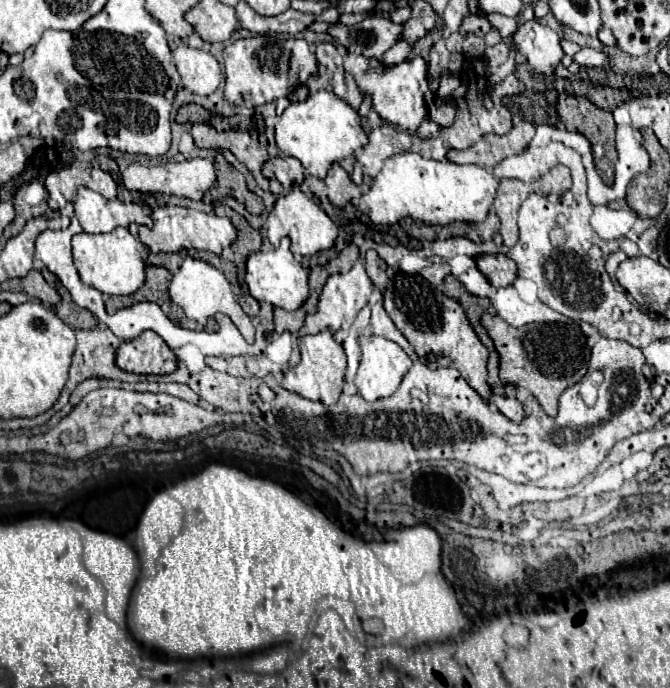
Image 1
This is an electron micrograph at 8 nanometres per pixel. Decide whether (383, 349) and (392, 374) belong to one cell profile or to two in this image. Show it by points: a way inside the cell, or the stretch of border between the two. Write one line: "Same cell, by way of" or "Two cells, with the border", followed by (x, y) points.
Same cell, by way of (391, 372)

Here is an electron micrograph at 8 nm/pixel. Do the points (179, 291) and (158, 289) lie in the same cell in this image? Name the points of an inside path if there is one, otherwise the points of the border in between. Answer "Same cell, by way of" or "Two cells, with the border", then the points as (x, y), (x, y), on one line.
Two cells, with the border (173, 274), (173, 278), (170, 282), (169, 287), (169, 295), (172, 299), (172, 302), (178, 304), (178, 306), (182, 308), (184, 314), (187, 317)

